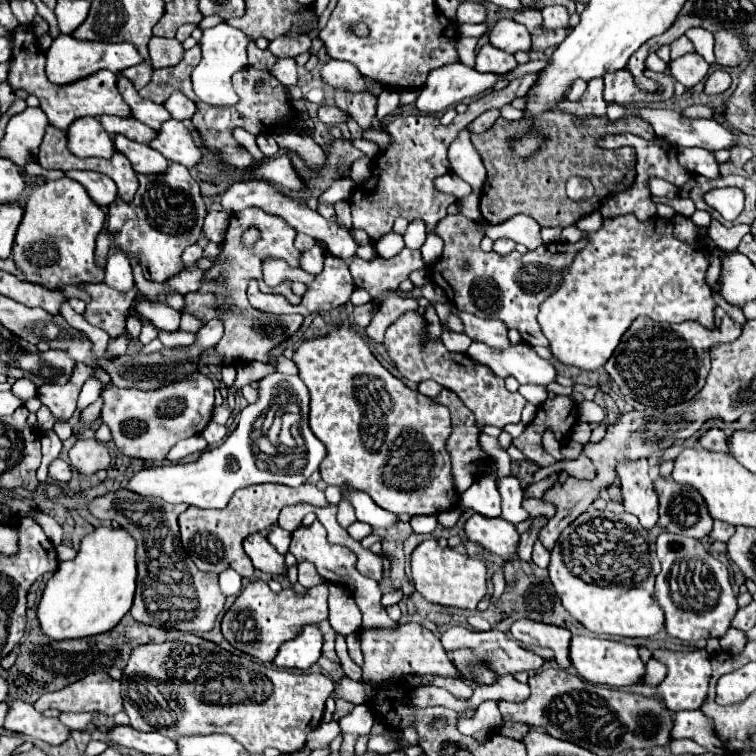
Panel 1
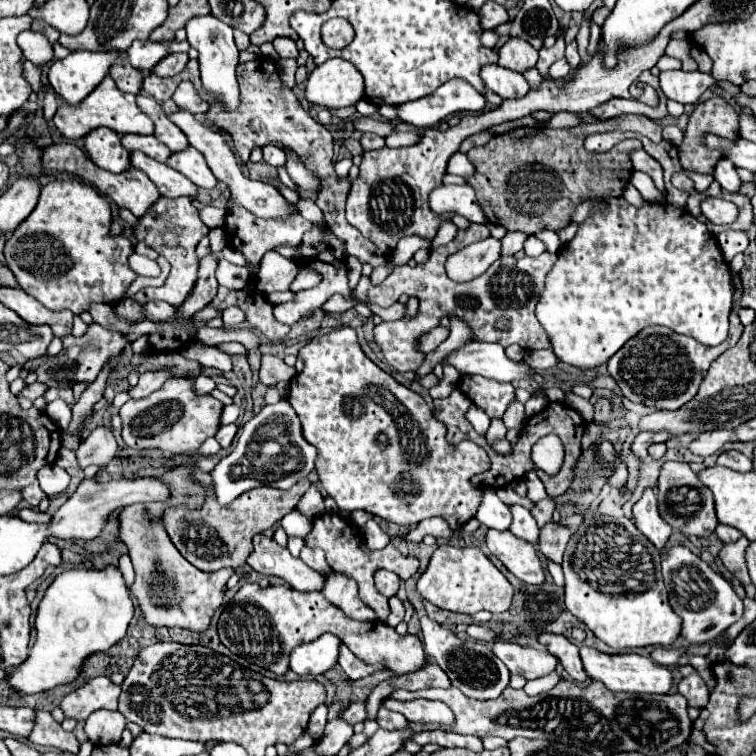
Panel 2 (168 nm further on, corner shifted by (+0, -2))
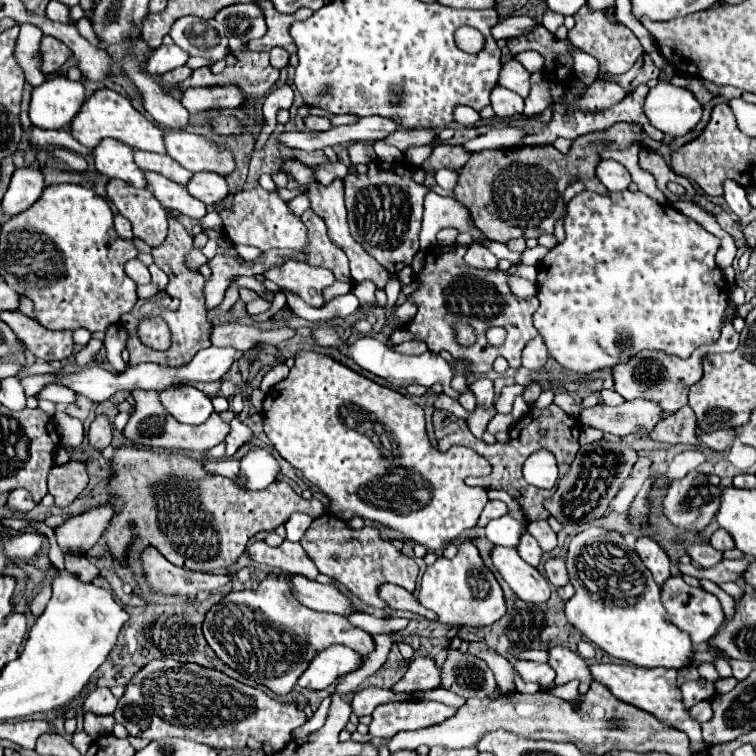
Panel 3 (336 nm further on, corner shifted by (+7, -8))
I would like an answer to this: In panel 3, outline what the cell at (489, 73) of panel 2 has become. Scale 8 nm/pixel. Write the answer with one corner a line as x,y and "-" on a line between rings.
497,86
491,92
491,108
499,118
511,118
517,114
523,114
523,98
515,92
509,92
501,86

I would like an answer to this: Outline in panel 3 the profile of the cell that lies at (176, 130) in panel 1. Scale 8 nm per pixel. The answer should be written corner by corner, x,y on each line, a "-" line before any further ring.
197,172
193,180
187,184
187,190
201,202
217,206
221,204
231,192
223,176
217,176
213,172

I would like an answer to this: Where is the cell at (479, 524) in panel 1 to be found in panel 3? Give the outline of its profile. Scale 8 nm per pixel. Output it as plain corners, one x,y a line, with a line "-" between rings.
493,548
491,552
493,564
503,576
503,580
511,586
511,590
523,600
531,604
543,604
549,600
551,590
549,582
539,574
537,568
529,566
515,548

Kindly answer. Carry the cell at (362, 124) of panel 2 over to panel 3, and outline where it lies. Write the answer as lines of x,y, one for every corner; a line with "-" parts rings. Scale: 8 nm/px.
395,130
385,142
391,146
397,146
399,150
407,150
411,146
433,144
437,138
439,134
435,130

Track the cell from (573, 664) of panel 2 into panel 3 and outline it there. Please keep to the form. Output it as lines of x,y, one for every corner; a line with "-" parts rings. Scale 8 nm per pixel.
557,646
549,650
549,664
557,672
555,684
567,684
571,680
579,680
579,692
587,694
589,684
593,680
587,660
583,660
579,654
571,652
569,648

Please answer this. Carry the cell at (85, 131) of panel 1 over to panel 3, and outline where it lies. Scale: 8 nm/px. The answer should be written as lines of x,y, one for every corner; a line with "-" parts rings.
101,140
97,148
93,148
95,166
101,174
109,178
119,178
135,188
145,188
145,172
133,160
133,148
117,142
117,140

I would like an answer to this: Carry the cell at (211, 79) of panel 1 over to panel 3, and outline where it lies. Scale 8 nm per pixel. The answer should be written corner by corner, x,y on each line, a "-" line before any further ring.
183,16
171,26
169,36
177,46
189,52
189,56
203,56
217,62
229,54
229,46
227,36
215,30
215,22
217,20

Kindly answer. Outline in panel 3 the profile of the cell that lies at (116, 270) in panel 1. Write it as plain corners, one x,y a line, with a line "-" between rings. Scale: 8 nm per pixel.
129,260
127,264
125,264
125,272
137,282
137,284
149,284
151,282
151,274
149,274
149,270
147,270
147,266
143,266
141,264
141,260

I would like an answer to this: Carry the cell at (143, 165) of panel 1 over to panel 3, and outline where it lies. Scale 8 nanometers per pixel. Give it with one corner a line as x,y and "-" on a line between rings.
147,172
147,186
155,192
155,198
165,206
165,208
173,208
179,210
181,214
189,216
189,218
203,218
207,214
207,206
193,198
187,188
181,188
179,184
173,184
171,180
167,180
161,174
155,172

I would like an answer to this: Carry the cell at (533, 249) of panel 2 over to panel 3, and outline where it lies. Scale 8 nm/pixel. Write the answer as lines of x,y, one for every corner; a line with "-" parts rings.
535,246
533,250
525,250
523,252
523,264
537,266
541,262
541,256
545,256
545,252
549,252
545,246

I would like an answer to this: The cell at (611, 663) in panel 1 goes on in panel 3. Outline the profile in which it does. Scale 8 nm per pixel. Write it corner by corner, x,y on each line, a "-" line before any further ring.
593,664
589,666
589,670
593,674
593,680
601,682
615,698
623,700
625,704
633,704
639,710
649,712
651,716
655,716
659,722
663,722
669,728
677,728
685,732
691,740
693,750
701,750
705,746
701,738
701,724
691,718
689,708
685,708
683,704
681,690
675,682
677,680
675,670
665,670
665,668
647,670
647,668
637,668
633,664

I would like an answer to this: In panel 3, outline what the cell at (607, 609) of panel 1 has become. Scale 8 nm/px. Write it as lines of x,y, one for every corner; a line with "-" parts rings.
645,574
645,588
641,588
641,596
637,596
637,600
625,600
625,604
609,604
605,596
593,596
593,592
589,592
581,580
571,580
571,584
577,592
565,604
567,620
607,654
641,668
683,670
691,666
691,638
677,626
669,624
669,614
661,604
661,588
657,588
653,576

